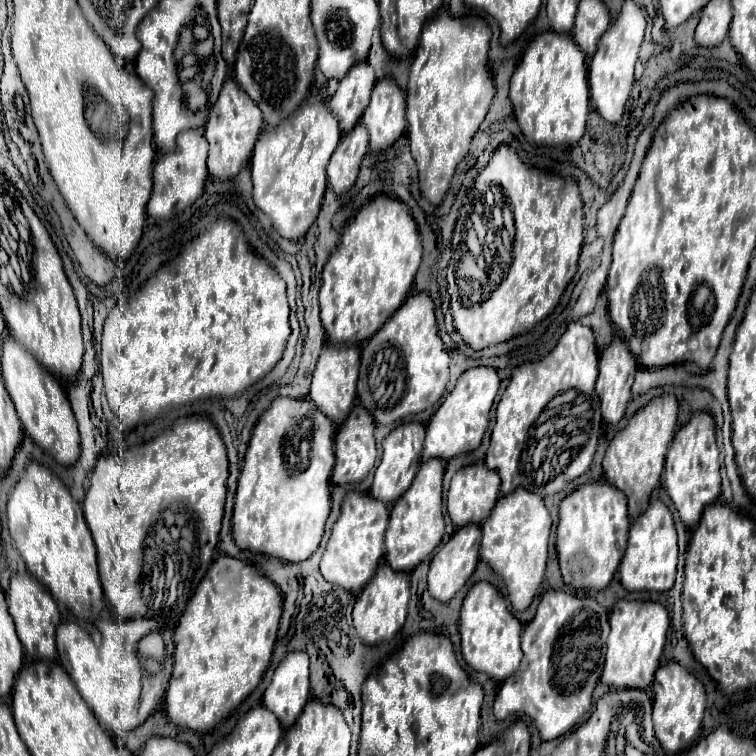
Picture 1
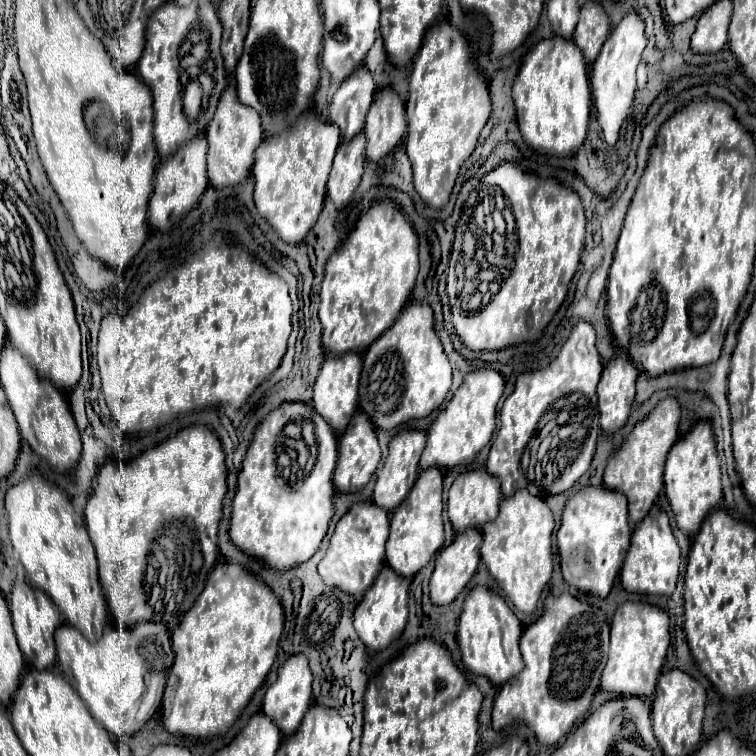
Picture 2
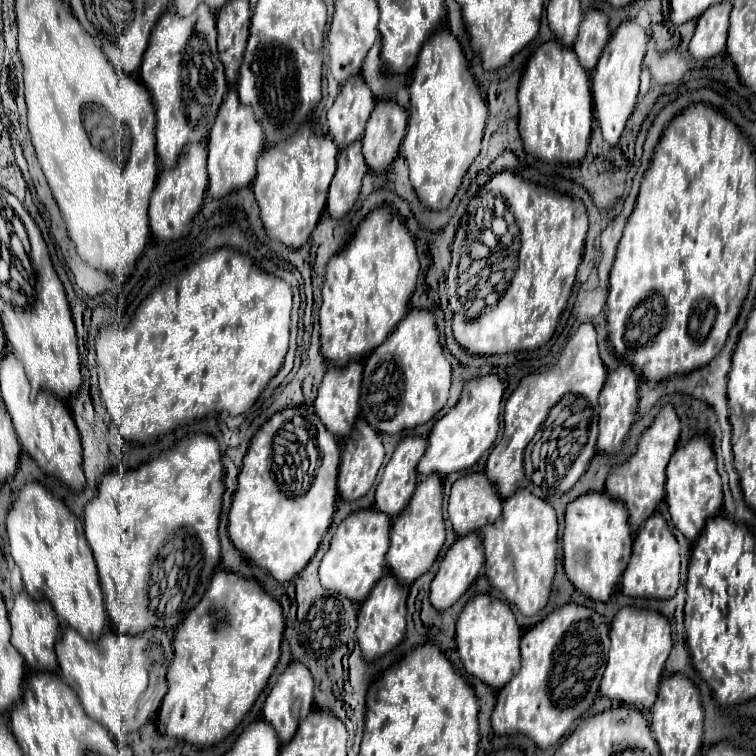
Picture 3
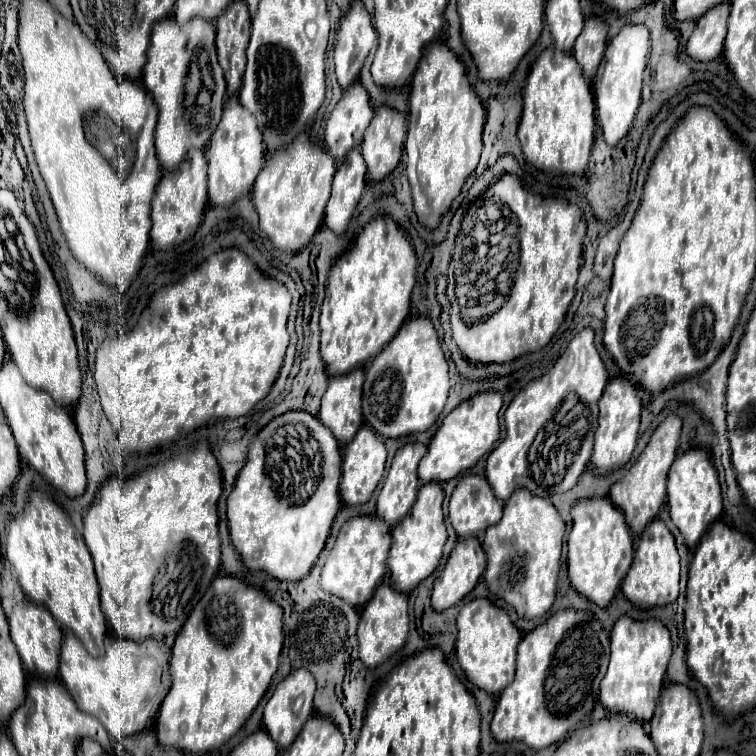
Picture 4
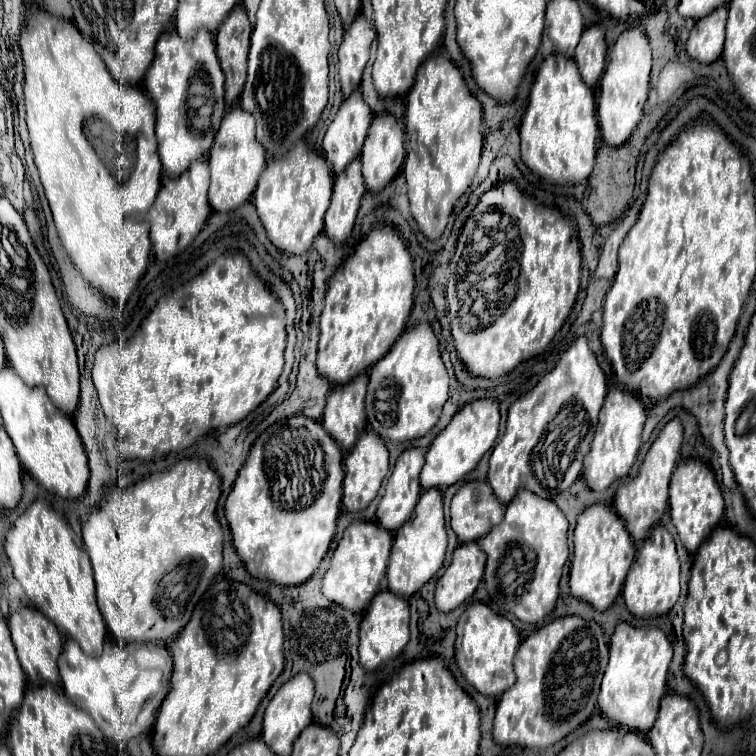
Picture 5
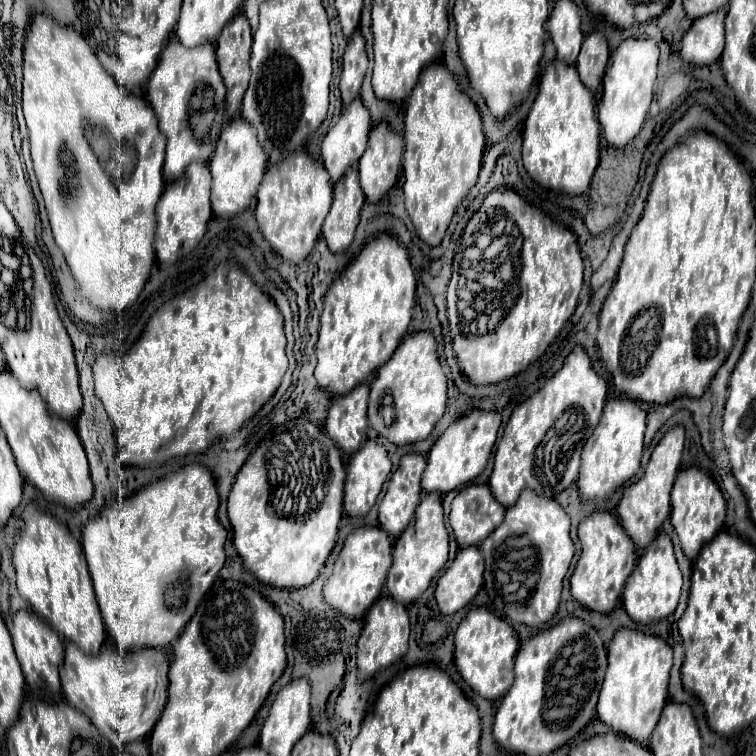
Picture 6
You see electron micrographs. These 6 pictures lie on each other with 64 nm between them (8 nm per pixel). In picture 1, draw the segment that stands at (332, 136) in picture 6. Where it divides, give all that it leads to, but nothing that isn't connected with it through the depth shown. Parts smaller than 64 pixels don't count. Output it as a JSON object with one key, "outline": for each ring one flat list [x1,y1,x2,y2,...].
{"outline":[[366,60,354,64,348,70,348,74,340,80,336,94,330,98,330,106,340,122,342,132,348,132,362,116,364,108,368,106,374,82,374,70]]}

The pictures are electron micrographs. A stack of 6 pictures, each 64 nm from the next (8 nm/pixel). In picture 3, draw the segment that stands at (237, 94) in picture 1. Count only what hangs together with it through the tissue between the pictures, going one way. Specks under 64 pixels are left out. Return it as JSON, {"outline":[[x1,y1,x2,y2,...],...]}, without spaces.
{"outline":[[234,88,228,90,226,98,220,104,214,126,208,134,208,192,214,198,228,194,230,190,250,184,256,176,256,160,264,148,264,130,256,120,252,108,240,104]]}

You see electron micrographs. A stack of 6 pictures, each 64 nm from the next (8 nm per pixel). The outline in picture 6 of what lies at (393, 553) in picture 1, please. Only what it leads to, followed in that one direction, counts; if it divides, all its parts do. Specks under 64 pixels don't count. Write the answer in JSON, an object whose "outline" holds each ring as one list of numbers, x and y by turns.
{"outline":[[436,492,426,494,416,508,414,522,396,538,394,554,392,554,392,568,388,572,386,588,394,600,400,604,410,604,430,586,432,578,444,568,448,562,448,532,444,526,444,512,442,500]]}

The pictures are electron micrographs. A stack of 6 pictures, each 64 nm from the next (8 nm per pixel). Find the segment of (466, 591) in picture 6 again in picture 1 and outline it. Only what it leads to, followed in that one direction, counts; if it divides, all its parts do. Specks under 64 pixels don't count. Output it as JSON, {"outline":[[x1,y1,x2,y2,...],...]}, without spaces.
{"outline":[[468,524,458,528,450,540,434,554,428,570,428,590,432,598,440,602,448,602,472,576,476,564,478,564,478,552,480,552,480,526,478,524]]}

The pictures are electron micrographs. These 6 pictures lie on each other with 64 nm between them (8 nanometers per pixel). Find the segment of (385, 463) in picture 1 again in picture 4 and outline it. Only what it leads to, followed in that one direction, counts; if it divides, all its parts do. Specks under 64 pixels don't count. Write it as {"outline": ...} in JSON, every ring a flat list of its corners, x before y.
{"outline":[[408,442,392,458,384,486,378,494,376,514,396,526,410,512,418,492,418,462,426,454,426,444]]}

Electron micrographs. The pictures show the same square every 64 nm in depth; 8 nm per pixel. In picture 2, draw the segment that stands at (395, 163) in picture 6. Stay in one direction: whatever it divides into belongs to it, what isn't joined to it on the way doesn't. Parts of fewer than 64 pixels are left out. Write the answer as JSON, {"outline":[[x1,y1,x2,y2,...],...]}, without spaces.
{"outline":[[380,88,374,94,372,108,366,116,366,158,382,160,406,134,406,110,400,96,390,88]]}

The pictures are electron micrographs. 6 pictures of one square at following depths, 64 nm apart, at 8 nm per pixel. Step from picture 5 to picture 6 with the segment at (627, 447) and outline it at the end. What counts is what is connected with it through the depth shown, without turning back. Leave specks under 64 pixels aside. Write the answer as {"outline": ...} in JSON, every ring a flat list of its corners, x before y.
{"outline":[[626,396,608,398,596,430,584,444,580,474,576,482,582,500,608,498,618,486,622,486,638,472,642,450,644,450,644,442,642,442,644,428,646,428,646,412,632,398]]}

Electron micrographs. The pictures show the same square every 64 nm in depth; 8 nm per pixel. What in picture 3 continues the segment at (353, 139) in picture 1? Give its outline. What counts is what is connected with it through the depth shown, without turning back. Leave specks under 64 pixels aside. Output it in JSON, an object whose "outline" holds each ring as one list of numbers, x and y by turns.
{"outline":[[356,140,356,144,350,144,348,148,338,152,336,174,328,188,328,206,326,206,332,218,340,220,354,206,366,172,368,166,362,156,360,140]]}

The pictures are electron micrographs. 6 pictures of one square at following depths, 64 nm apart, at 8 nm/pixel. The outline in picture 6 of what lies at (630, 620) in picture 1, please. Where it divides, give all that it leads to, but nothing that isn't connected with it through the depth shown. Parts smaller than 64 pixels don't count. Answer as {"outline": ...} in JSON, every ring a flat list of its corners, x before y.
{"outline":[[618,628,608,646,608,670,598,698,598,718,622,736,648,742,652,728,668,700,668,678,672,668,672,648,654,634]]}

